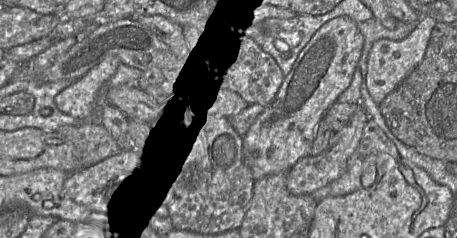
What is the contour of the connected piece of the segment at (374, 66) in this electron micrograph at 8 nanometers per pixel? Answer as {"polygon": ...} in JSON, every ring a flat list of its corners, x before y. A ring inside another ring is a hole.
{"polygon":[[420,16,416,28,404,39,376,41,368,55,366,85,373,101,380,105,423,60,433,27,437,21,432,16]]}

